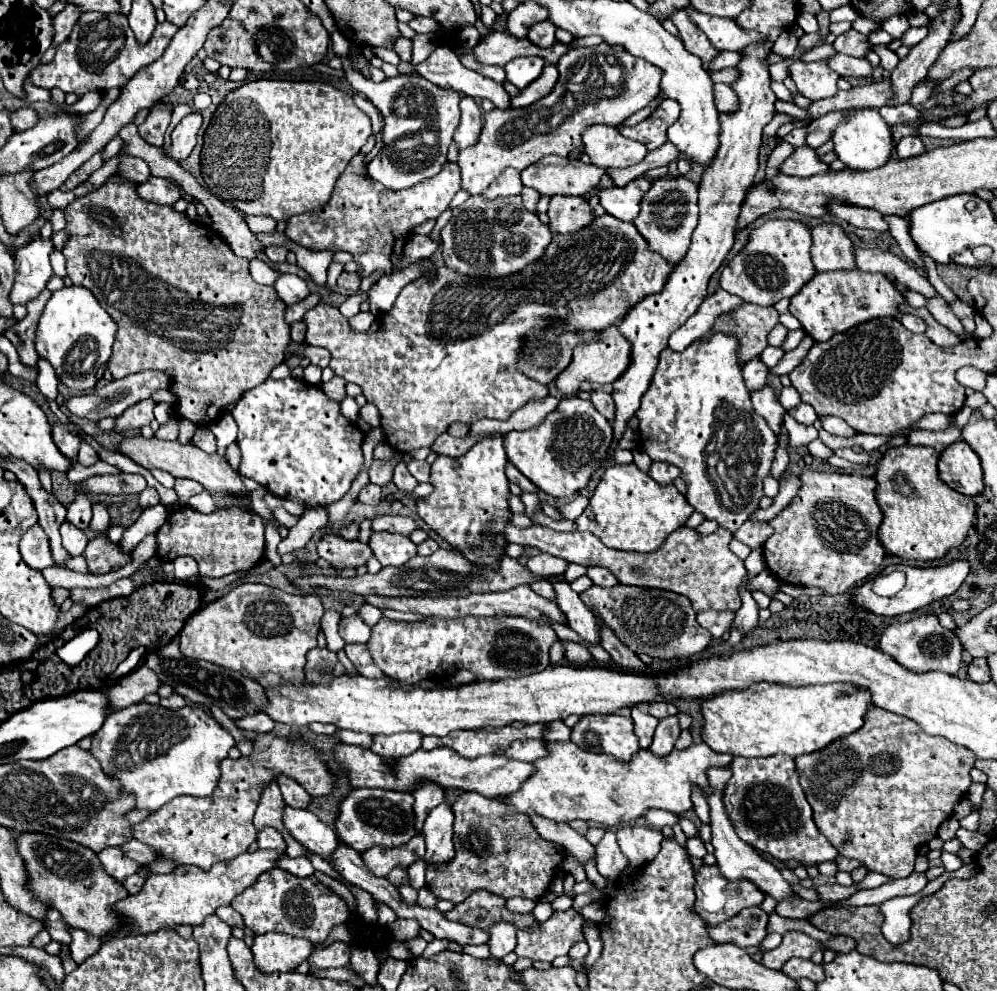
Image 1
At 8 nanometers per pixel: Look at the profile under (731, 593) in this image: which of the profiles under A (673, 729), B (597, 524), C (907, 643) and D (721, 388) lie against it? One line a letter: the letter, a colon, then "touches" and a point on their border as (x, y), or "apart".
A: apart
B: touches (628, 550)
C: apart
D: touches (726, 530)

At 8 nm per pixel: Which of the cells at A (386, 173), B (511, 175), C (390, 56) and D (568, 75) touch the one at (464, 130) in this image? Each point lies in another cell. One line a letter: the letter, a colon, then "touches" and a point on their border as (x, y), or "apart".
A: touches (459, 119)
B: apart
C: apart
D: touches (478, 134)

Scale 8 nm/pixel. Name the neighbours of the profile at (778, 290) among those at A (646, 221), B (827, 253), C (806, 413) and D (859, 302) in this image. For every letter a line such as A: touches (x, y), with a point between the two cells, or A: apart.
A: apart
B: touches (809, 251)
C: apart
D: touches (803, 285)

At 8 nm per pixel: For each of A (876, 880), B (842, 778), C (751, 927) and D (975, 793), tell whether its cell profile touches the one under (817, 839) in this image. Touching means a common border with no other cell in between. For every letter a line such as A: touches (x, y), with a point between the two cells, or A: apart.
A: apart
B: touches (812, 809)
C: apart
D: apart

